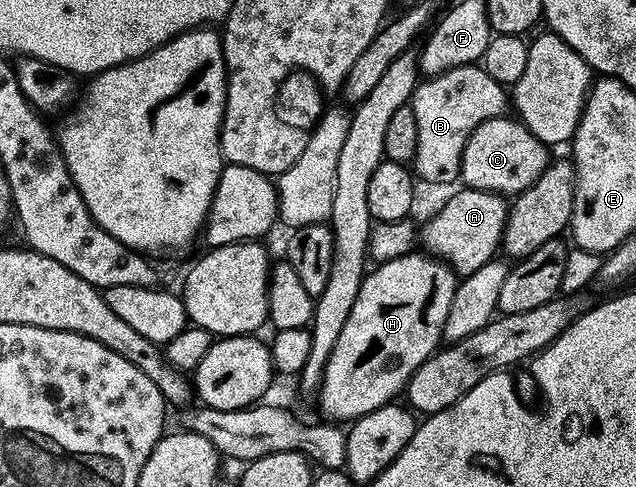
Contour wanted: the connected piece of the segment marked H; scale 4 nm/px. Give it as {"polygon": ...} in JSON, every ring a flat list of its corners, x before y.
{"polygon":[[424,253,403,255,389,263,379,264,376,272,365,274,354,298,346,323,334,343,333,351,325,363,320,378,321,416,332,421,355,421,397,398,396,394,407,388,410,377,441,346,446,313,450,313,450,301,454,301,458,276,447,262]]}

